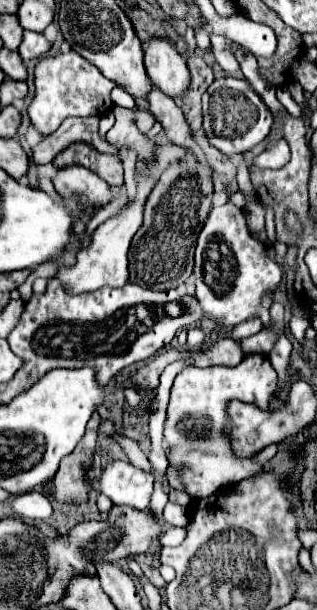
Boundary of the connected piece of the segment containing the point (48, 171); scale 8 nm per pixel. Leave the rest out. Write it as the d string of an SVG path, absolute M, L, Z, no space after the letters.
M46 164L38 167L37 177L39 188L47 192L57 203L62 202L62 197L56 192L52 183L52 178L56 174L56 169L53 164Z

